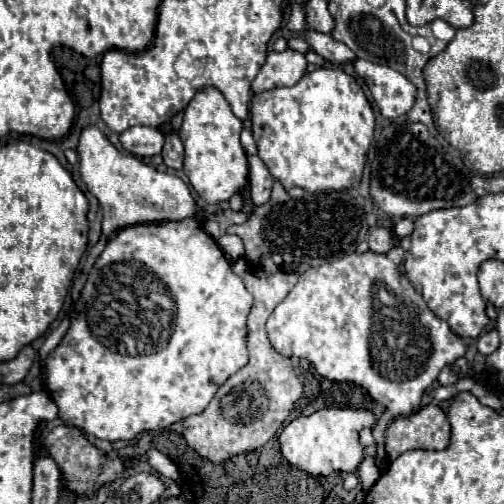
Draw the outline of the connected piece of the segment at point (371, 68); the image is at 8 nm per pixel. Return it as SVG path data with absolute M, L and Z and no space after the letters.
M357 60L353 66L357 76L369 86L369 92L385 118L395 120L411 112L417 100L417 88L403 74L367 60Z

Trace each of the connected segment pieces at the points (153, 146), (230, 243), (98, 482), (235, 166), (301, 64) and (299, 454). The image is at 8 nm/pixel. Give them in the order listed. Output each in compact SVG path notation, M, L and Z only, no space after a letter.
M133 126L121 134L121 144L127 152L139 158L151 158L161 154L165 138L157 128L149 126Z
M223 234L217 244L221 246L221 250L231 258L231 260L239 260L245 256L245 248L243 248L243 242L239 240L239 236L229 236L229 234Z
M61 424L57 428L51 430L51 434L45 438L45 450L47 454L59 464L61 472L63 472L63 478L67 482L67 488L75 490L77 494L93 494L93 490L101 488L103 484L107 482L113 482L117 478L117 474L127 466L125 462L121 460L109 460L105 458L105 454L95 448L83 432L79 432L79 428L75 426L67 426L67 424Z
M215 88L199 92L191 104L185 108L183 126L179 138L185 146L185 174L189 176L191 186L207 204L227 202L233 194L239 194L249 184L249 164L247 154L239 144L239 134L243 124L231 112L223 94Z
M295 50L285 52L269 52L267 62L259 70L251 88L255 94L273 90L277 86L295 86L301 76L307 72L307 60L303 54Z
M325 408L311 416L299 416L283 428L279 434L281 454L285 460L311 476L329 476L331 472L355 472L363 462L363 446L359 442L359 430L365 426L375 426L377 418L371 410L351 410L351 408Z

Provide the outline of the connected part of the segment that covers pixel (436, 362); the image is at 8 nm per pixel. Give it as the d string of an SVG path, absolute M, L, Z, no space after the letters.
M365 252L365 254L349 254L349 256L343 256L331 264L323 264L319 268L309 268L307 272L303 272L299 276L299 282L295 284L295 288L277 304L277 308L273 310L273 314L269 316L267 320L267 334L269 334L269 340L273 344L273 348L291 358L301 358L301 360L309 360L315 370L327 378L327 380L335 380L335 382L353 382L357 386L363 386L369 396L375 400L375 402L381 402L385 408L387 408L387 414L389 416L409 416L413 412L417 412L421 408L421 398L423 398L423 392L437 380L439 372L443 366L455 362L457 358L461 358L465 355L466 346L462 340L459 340L457 334L451 332L449 324L441 318L437 318L425 304L425 300L413 290L413 286L409 284L409 280L399 272L397 264L391 262L385 254L375 254L375 252Z

